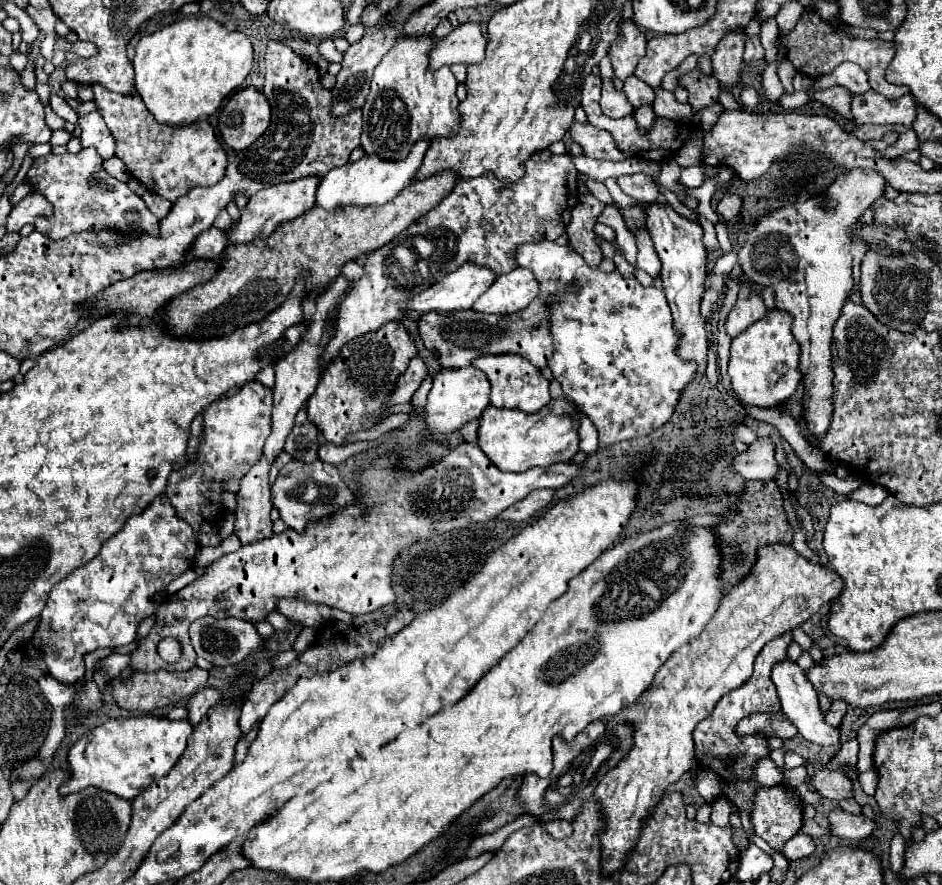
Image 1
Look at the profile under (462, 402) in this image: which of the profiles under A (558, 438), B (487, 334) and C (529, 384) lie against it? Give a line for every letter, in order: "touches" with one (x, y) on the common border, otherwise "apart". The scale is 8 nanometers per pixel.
A: touches (482, 410)
B: touches (457, 367)
C: touches (486, 377)

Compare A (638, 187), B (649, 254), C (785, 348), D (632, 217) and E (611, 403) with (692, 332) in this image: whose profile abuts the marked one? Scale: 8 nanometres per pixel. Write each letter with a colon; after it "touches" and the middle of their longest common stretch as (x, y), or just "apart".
A: touches (651, 201)
B: touches (655, 252)
C: apart
D: touches (646, 217)
E: touches (680, 334)

